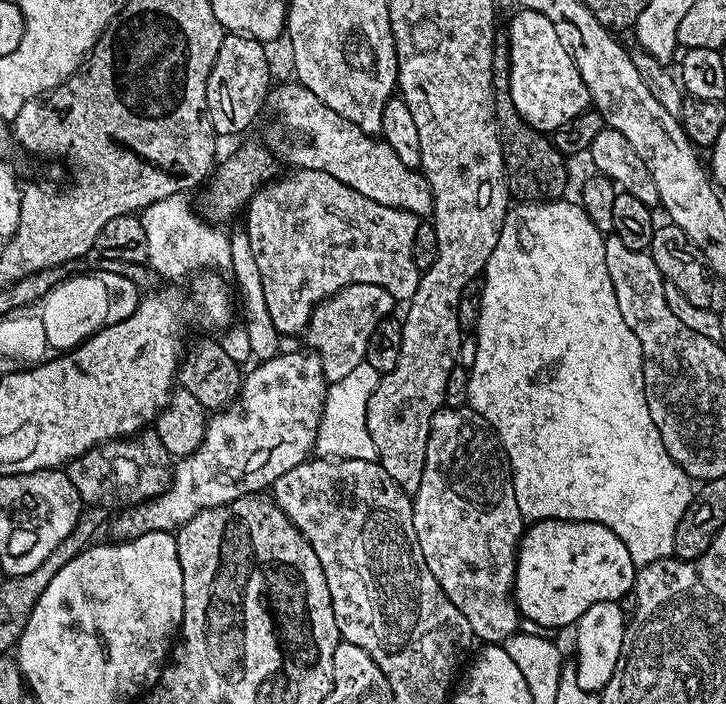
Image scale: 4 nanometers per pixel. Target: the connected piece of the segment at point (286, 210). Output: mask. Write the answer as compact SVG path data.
M298 168L289 173L285 180L276 180L265 188L264 185L257 187L246 205L251 249L262 276L271 321L281 337L296 336L299 332L301 335L316 305L351 284L382 286L398 302L411 300L422 275L414 262L416 215L401 208L382 206L358 194L358 190L350 190L350 186L338 182L338 178L322 174L322 170Z

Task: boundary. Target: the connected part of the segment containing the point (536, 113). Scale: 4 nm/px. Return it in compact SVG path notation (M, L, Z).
M520 8L517 16L508 24L508 57L510 58L510 98L514 98L514 110L522 114L530 126L539 132L551 134L555 128L568 124L575 116L589 111L590 101L586 82L574 66L574 58L562 46L554 31L554 22L542 13Z

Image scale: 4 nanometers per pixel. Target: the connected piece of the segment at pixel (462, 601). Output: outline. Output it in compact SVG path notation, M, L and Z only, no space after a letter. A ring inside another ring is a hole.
M445 406L434 414L426 442L422 482L412 496L412 517L414 534L418 534L418 546L422 546L422 558L426 558L430 574L434 574L446 598L450 598L466 622L470 622L473 637L484 644L500 644L506 637L513 636L522 621L516 606L514 581L516 554L526 521L518 510L518 498L514 498L512 467L508 464L508 455L486 418L478 415L472 407Z

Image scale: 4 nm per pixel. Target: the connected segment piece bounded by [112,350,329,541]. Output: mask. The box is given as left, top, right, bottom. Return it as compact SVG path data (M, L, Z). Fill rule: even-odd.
M311 350L304 352L281 351L269 360L261 360L252 373L243 377L240 393L226 408L219 409L209 419L202 442L188 456L181 456L172 469L172 480L168 489L153 500L125 507L116 516L112 532L117 541L133 540L151 532L175 533L183 524L190 522L194 514L207 508L234 502L243 496L263 493L271 489L272 483L286 470L305 463L313 455L316 435L328 393L329 381L324 378L320 357Z

